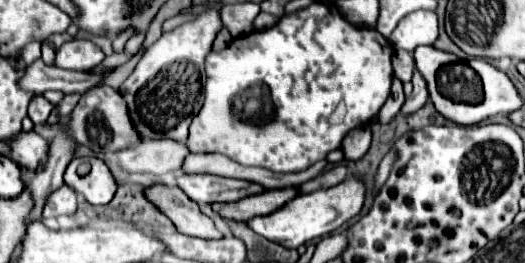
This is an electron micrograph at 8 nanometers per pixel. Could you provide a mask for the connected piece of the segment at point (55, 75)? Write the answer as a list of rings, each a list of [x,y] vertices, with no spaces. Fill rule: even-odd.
[[[37,60],[27,68],[27,76],[21,78],[21,88],[43,94],[45,90],[59,90],[63,94],[83,94],[87,88],[95,86],[101,76],[91,76],[87,72],[63,70],[54,66],[45,66]]]

